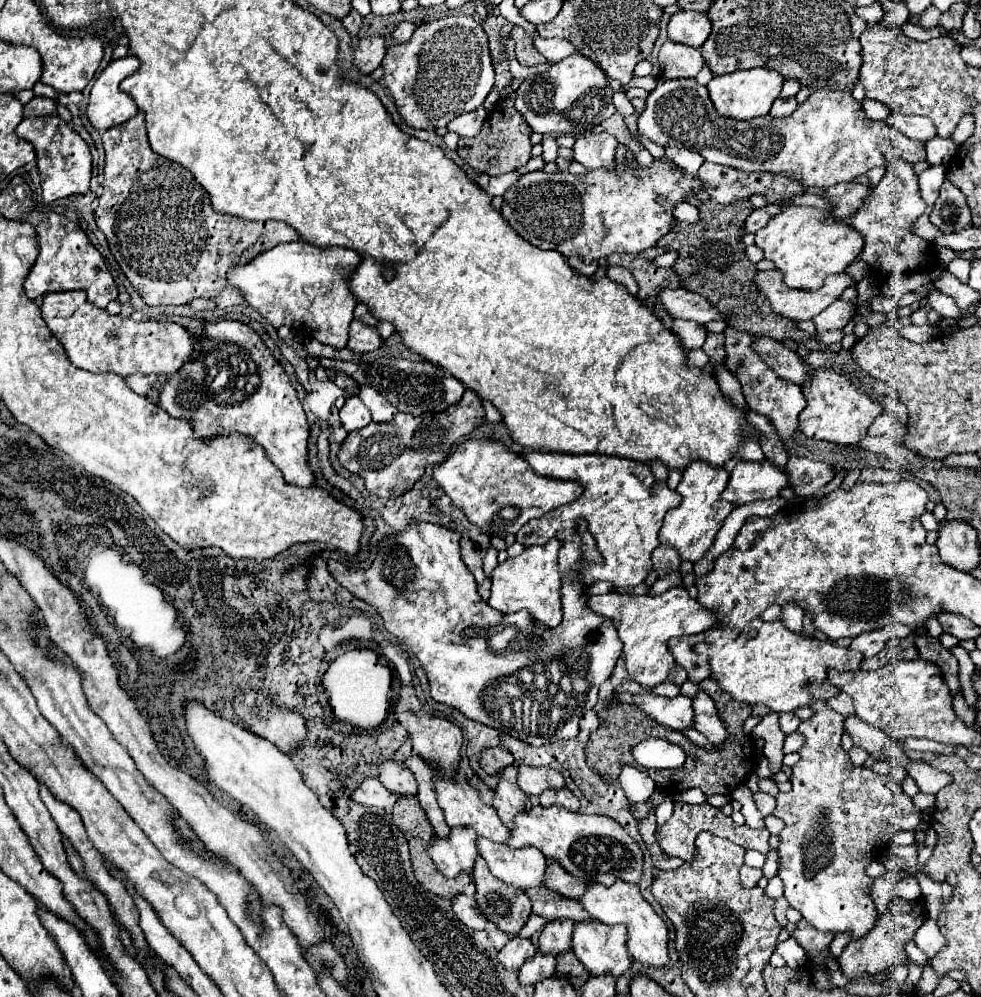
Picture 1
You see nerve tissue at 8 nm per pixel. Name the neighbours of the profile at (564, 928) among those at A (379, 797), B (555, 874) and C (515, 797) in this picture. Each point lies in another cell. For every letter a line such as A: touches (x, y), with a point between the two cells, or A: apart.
A: apart
B: apart
C: apart

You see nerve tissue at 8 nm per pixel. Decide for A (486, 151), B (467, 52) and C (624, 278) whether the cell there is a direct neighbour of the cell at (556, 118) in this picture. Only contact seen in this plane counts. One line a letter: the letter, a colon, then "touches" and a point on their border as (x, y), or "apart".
A: touches (521, 115)
B: apart
C: apart

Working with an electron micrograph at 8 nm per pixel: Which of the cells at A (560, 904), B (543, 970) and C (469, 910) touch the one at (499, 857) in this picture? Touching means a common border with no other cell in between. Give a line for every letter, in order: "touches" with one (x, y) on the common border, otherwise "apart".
A: touches (534, 887)
B: apart
C: apart

